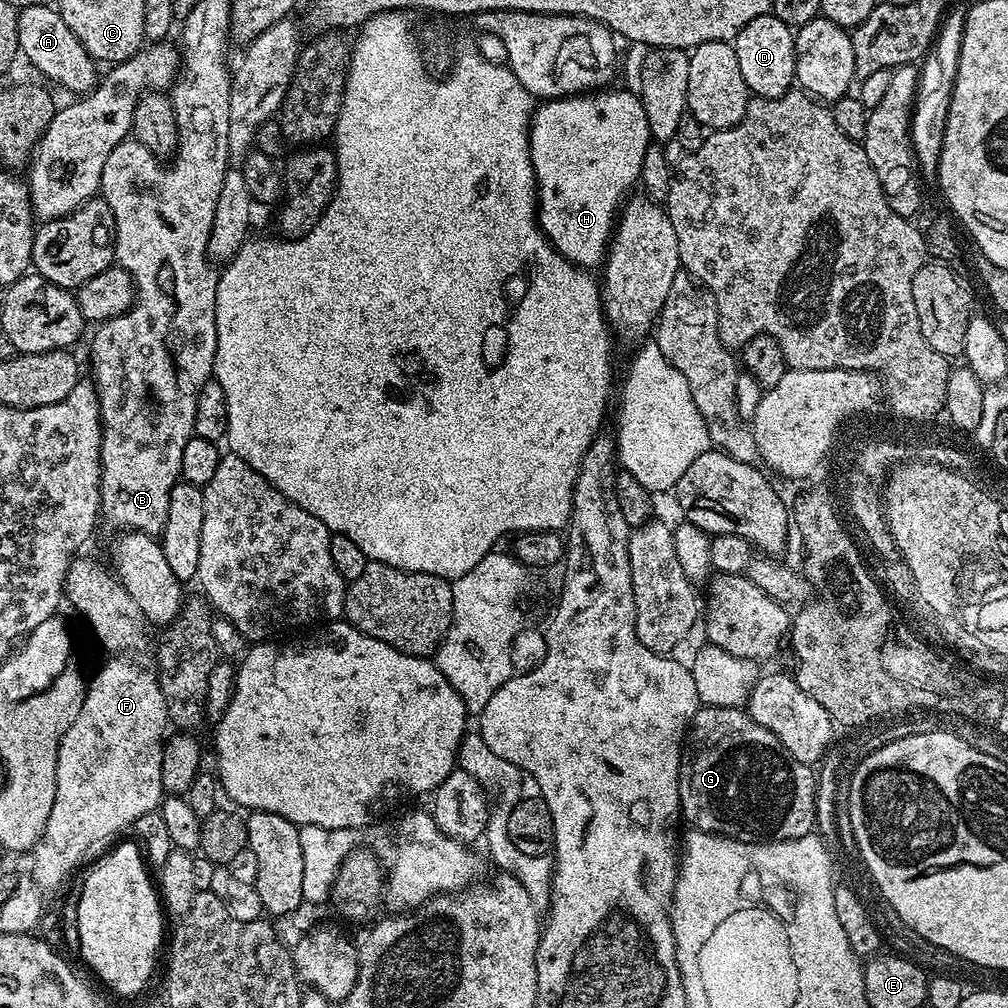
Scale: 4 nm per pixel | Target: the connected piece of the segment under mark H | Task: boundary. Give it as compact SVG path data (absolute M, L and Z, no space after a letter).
M612 90L545 100L533 111L528 126L530 162L536 175L536 219L553 248L585 270L599 269L603 265L618 213L629 199L628 191L637 187L642 158L653 143L650 122L646 122L646 110L639 95L635 91L608 91Z

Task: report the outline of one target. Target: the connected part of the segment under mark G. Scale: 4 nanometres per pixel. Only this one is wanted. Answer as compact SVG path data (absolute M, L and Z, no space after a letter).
M702 706L694 714L682 745L680 757L680 811L683 819L692 823L691 827L698 832L714 832L718 836L728 836L732 840L741 840L747 844L769 844L772 840L793 840L809 835L816 822L817 773L809 765L798 762L782 746L780 739L770 730L758 726L754 718L748 715L743 707L709 708Z

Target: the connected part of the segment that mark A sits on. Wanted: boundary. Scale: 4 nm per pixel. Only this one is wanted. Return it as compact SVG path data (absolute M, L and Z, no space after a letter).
M41 2L38 6L19 9L18 18L18 46L20 56L28 59L42 75L45 81L53 80L56 84L61 84L72 94L87 94L96 87L98 83L98 72L96 76L97 61L84 47L78 38L74 38L74 30L62 22L60 13L55 7Z

